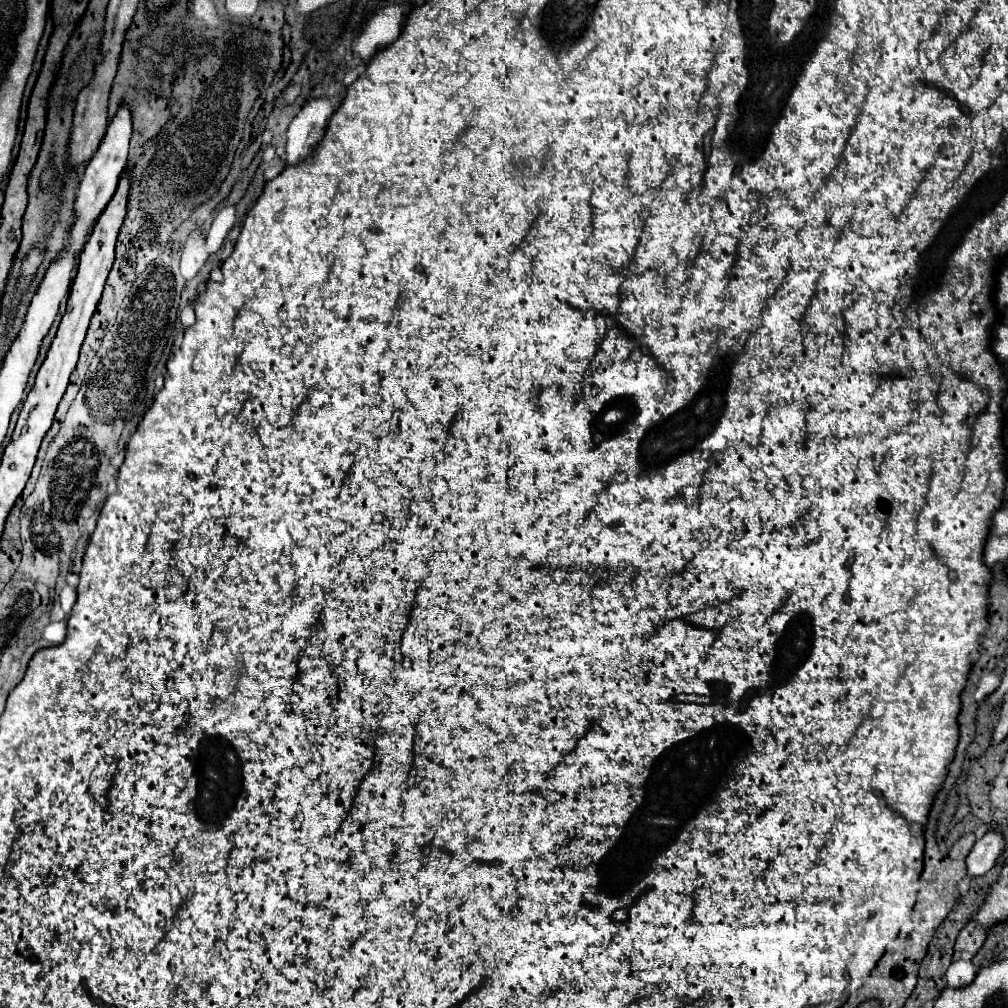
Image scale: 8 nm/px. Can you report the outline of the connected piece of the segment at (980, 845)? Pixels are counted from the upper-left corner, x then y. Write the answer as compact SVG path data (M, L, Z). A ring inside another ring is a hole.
M988 832L982 838L978 838L966 858L968 876L976 878L986 874L996 864L1002 850L1004 850L1004 840L998 832Z

